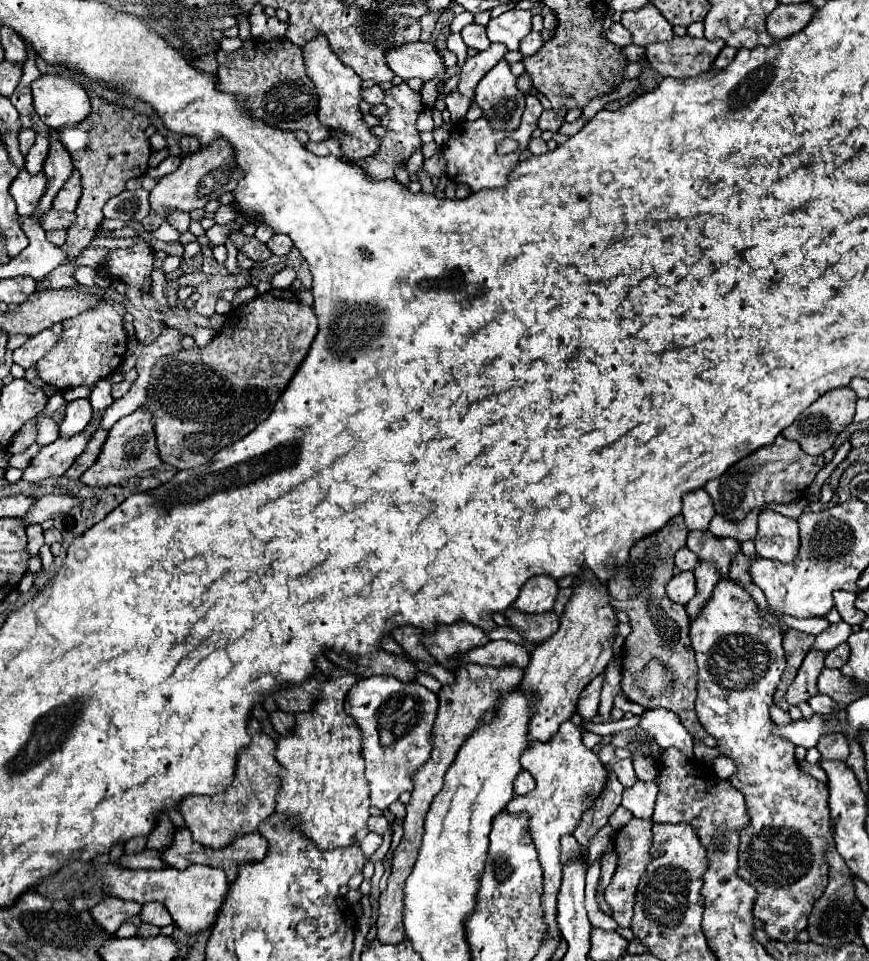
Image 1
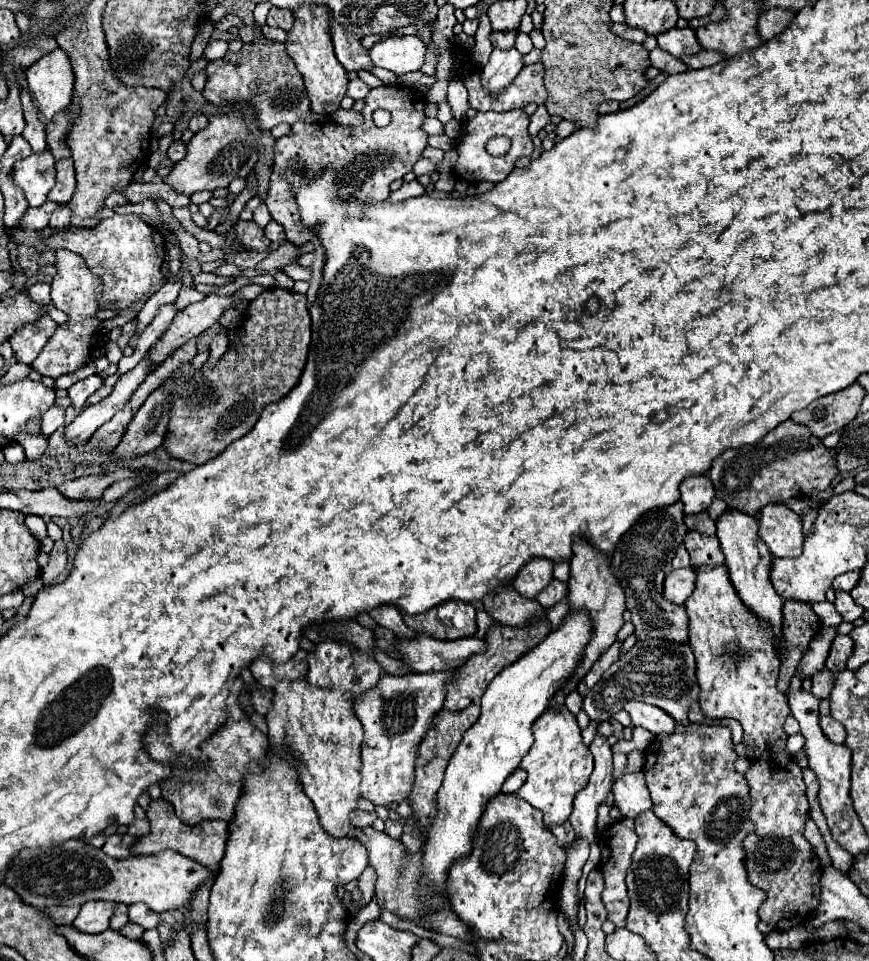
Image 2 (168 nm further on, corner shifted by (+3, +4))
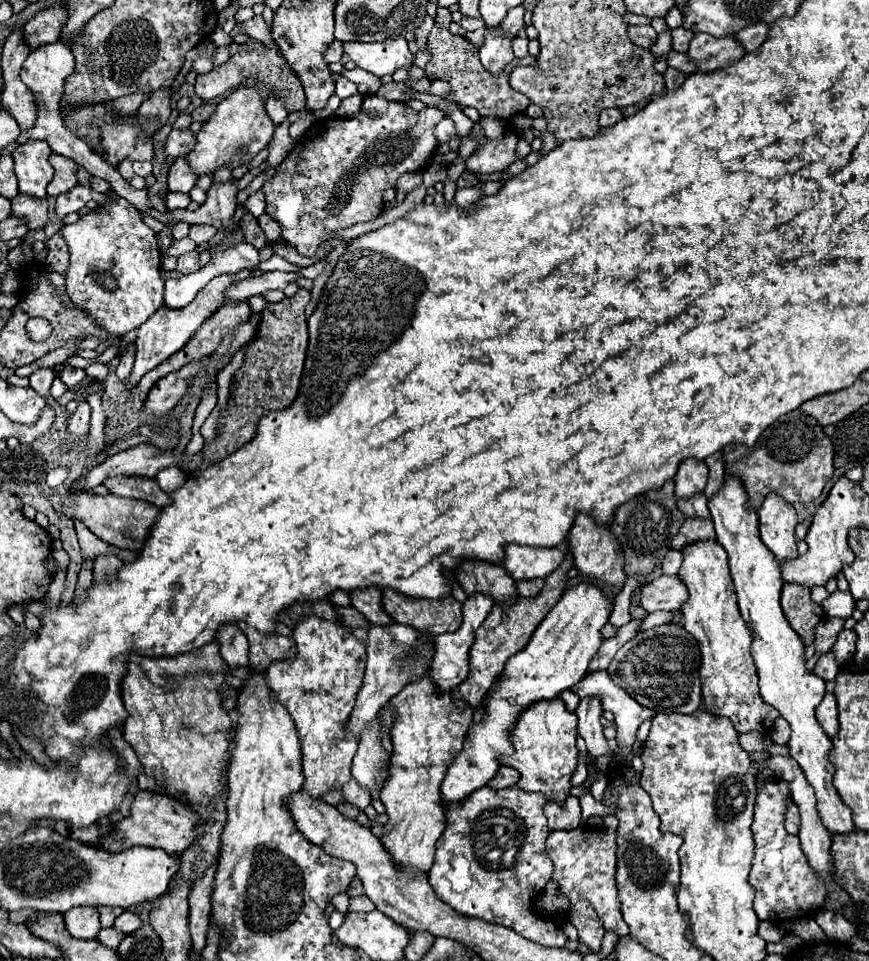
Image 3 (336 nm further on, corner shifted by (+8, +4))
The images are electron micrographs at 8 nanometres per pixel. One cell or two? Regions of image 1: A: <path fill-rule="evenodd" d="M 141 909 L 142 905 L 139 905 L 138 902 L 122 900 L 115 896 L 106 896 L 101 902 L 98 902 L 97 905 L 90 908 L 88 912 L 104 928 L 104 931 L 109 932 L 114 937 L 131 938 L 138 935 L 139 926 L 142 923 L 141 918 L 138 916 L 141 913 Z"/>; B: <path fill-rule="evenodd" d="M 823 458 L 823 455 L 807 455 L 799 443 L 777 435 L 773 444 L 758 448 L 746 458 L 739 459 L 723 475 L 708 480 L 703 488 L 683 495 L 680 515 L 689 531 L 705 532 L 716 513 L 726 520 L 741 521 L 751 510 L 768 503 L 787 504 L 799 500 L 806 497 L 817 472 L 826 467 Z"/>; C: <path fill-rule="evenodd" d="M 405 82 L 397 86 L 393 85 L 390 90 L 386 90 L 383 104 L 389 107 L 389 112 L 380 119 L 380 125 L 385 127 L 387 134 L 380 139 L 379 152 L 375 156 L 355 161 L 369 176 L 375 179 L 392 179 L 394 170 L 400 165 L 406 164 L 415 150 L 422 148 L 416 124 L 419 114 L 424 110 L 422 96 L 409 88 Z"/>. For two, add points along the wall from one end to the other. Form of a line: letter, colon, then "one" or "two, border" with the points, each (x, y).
A: two, border (137, 916), (135, 915), (127, 919), (114, 932), (114, 935)
B: two, border (703, 488), (710, 497), (712, 507), (716, 512)
C: one

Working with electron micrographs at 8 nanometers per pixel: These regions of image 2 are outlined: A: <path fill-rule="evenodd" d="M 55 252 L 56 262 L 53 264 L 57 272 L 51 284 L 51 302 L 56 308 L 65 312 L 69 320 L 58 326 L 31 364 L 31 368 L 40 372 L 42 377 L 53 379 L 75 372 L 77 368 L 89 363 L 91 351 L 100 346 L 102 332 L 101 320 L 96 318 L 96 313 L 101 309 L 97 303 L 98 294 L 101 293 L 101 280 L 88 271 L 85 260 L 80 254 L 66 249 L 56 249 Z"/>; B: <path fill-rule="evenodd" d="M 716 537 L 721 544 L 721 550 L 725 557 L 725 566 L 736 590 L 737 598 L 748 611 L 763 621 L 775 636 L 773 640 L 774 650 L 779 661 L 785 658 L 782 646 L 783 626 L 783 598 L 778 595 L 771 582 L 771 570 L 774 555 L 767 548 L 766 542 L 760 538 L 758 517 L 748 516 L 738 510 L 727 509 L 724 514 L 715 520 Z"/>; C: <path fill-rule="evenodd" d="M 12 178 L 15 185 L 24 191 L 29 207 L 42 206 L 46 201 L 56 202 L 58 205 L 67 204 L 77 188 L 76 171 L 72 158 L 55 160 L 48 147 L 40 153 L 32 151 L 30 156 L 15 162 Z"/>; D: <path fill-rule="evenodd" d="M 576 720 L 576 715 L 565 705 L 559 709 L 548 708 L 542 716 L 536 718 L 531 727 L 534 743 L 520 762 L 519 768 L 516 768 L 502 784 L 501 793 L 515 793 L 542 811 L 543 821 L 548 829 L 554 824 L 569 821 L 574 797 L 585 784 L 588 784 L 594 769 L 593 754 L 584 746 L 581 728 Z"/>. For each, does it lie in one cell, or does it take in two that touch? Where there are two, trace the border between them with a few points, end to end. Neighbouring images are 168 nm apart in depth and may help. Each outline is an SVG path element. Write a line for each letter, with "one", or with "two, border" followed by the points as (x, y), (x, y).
A: one
B: one
C: two, border (55, 160), (55, 182), (49, 189), (49, 200)
D: two, border (519, 767), (525, 771), (526, 778), (515, 793)

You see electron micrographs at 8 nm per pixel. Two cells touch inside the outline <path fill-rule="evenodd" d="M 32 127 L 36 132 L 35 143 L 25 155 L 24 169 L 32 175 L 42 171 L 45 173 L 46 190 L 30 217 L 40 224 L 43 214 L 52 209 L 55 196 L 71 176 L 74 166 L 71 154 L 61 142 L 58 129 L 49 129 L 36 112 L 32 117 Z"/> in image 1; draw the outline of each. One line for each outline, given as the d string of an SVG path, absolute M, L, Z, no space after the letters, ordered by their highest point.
M35 112L32 117L32 127L36 132L35 143L28 150L25 155L25 170L34 174L42 172L45 161L49 154L49 127L39 119L38 114Z
M58 129L49 130L49 141L49 154L42 170L47 180L46 190L30 217L36 224L40 224L43 214L52 209L55 196L74 169L72 156L61 142Z

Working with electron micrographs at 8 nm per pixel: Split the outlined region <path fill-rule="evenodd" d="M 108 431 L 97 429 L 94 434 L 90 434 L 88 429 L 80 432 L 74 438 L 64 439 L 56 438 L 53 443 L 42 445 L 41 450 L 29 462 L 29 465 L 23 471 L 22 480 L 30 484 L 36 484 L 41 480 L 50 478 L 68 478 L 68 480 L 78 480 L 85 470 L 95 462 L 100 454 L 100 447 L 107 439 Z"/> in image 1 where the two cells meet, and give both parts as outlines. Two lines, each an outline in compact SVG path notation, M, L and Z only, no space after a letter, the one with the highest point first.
M88 429L74 438L56 438L53 443L42 445L41 450L29 462L23 471L22 480L36 484L41 480L60 478L73 465L75 458L83 453L90 439Z
M97 429L94 434L91 434L85 449L83 449L83 453L75 458L73 465L65 472L64 478L73 481L80 479L83 472L88 470L95 462L96 457L99 456L100 447L104 444L105 439L107 439L107 435L108 431L102 431L101 429Z

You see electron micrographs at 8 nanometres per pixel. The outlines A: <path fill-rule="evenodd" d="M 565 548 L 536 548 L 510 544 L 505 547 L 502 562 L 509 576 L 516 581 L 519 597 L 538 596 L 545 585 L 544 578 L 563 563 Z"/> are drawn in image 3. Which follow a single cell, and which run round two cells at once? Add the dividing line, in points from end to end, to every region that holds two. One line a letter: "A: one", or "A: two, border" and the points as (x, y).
A: two, border (543, 578), (532, 577), (516, 582)

